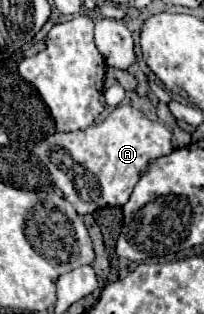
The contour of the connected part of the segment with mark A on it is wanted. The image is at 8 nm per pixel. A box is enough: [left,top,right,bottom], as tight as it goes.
[32,106,176,216]

